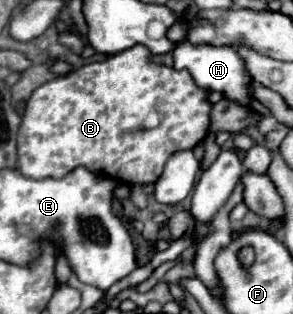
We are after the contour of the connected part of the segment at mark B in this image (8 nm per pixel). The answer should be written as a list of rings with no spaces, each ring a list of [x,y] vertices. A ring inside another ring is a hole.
[[[133,46],[103,62],[91,62],[67,76],[59,76],[31,94],[17,136],[17,166],[27,178],[63,178],[77,166],[85,166],[87,170],[103,172],[99,176],[115,178],[121,184],[149,184],[161,176],[163,166],[173,152],[191,150],[207,136],[209,110],[211,102],[207,100],[207,90],[199,88],[187,70],[177,72],[175,68],[151,64],[149,48]],[[151,112],[157,112],[159,124],[155,128],[143,128],[143,122]]]

